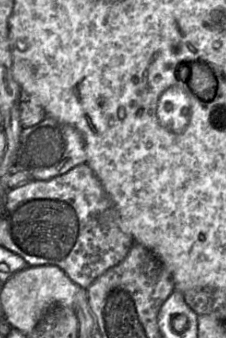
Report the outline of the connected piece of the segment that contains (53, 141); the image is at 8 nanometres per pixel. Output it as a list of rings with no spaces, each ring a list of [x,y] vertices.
[[[46,117],[37,125],[23,128],[16,152],[16,167],[27,171],[35,181],[49,180],[65,174],[87,160],[82,133],[74,126]]]

